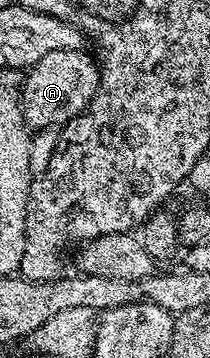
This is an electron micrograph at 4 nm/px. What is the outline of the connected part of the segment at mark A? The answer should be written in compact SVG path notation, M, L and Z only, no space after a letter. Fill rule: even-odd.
M59 49L59 53L47 53L43 61L28 68L23 79L23 106L25 122L30 128L37 131L60 129L77 118L97 96L101 88L101 69L92 54L85 54L84 50Z

